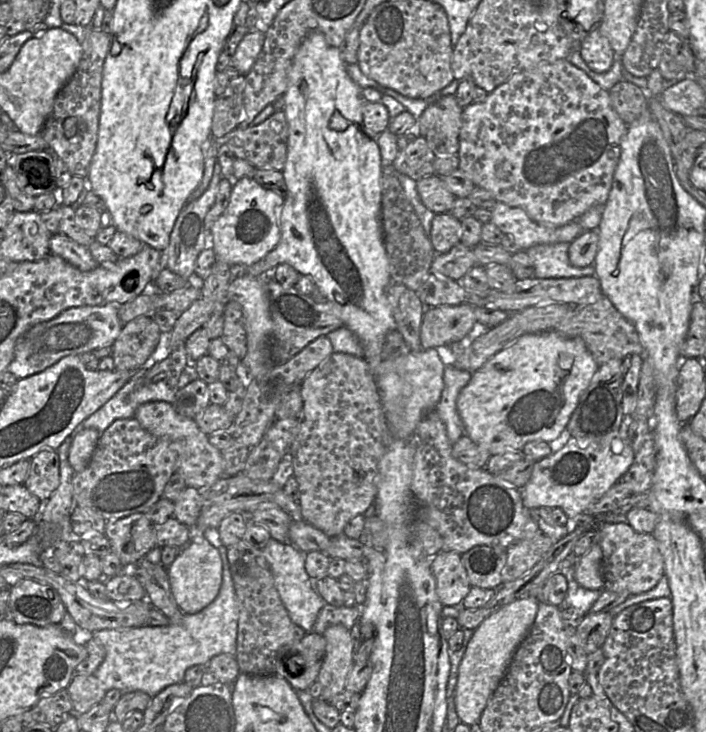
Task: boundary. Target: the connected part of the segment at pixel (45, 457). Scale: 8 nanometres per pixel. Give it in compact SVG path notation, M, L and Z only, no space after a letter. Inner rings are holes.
M43 450L30 459L24 486L42 503L46 502L60 483L60 461L56 450Z

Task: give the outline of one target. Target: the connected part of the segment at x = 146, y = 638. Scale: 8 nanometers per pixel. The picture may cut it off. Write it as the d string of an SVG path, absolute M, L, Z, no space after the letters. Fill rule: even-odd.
M215 537L214 540L222 560L222 582L217 597L207 607L195 614L185 614L182 623L178 625L104 629L89 634L105 648L105 659L94 672L94 675L103 684L106 691L118 689L122 694L142 691L153 698L164 688L184 682L185 672L192 666L204 667L211 658L219 654L236 657L239 611L235 588L227 558L227 547Z

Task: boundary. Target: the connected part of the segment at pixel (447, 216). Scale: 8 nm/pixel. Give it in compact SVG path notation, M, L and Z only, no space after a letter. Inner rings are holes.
M450 213L436 214L432 221L430 239L437 254L449 252L461 242L461 222Z

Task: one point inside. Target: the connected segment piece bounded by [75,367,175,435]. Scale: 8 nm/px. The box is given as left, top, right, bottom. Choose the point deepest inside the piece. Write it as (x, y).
(136, 391)

